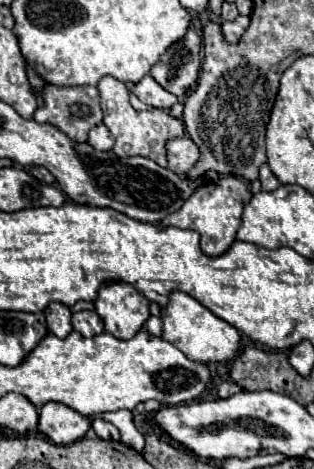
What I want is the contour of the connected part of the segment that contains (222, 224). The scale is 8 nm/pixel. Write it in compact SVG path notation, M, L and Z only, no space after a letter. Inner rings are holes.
M222 175L218 181L208 181L204 183L184 205L180 211L174 215L168 215L162 225L174 225L180 229L192 229L202 235L202 251L206 255L222 255L234 241L236 241L236 231L242 223L242 211L246 203L250 201L252 193L246 181L234 177L234 175Z

